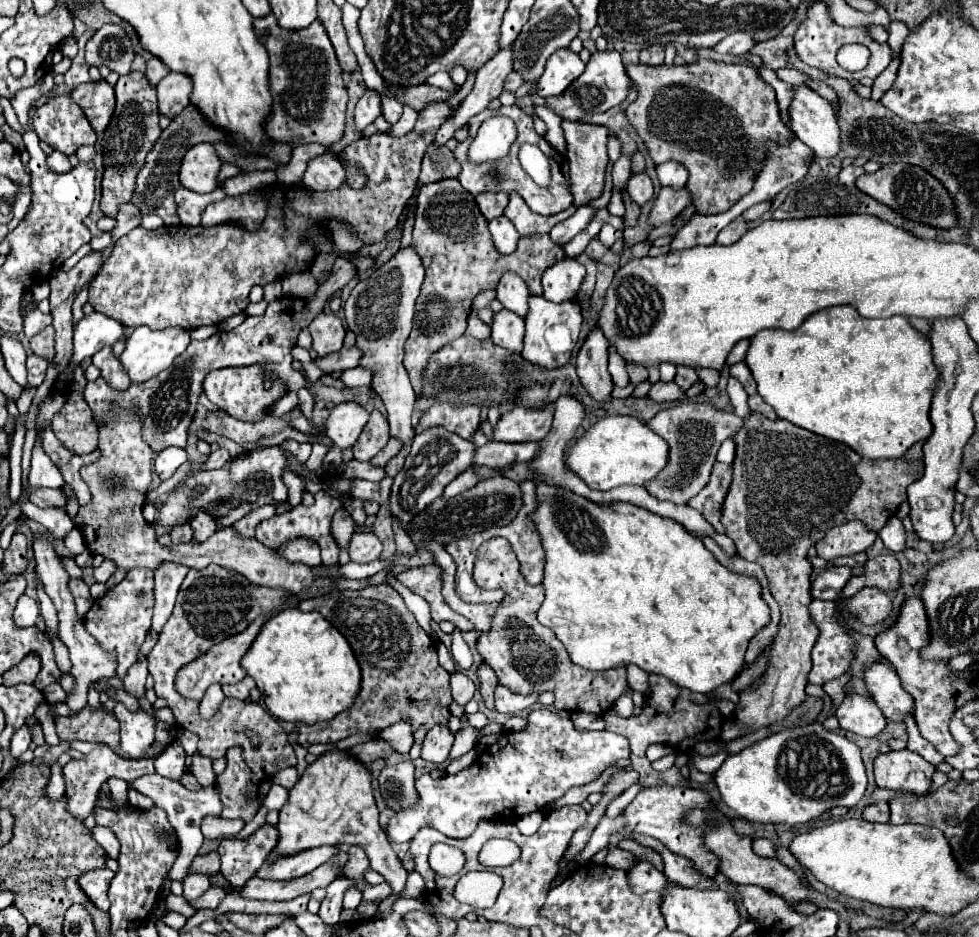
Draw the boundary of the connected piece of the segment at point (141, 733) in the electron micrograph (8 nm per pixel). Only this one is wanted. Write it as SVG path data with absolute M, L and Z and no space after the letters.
M121 702L115 706L115 714L121 724L121 742L119 750L131 758L143 758L145 750L153 744L155 720L147 712L131 712Z

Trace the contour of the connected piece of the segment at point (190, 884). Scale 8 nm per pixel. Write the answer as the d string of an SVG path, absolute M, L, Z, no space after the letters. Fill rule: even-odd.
M189 874L185 880L183 880L183 896L187 900L197 900L199 896L203 896L207 890L209 890L209 880L203 878L201 874Z

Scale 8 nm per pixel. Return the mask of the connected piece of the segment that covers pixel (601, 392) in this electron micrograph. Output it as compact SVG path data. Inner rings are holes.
M597 324L587 334L577 354L577 374L595 400L611 398L611 374L607 372L607 348L605 334L597 330Z

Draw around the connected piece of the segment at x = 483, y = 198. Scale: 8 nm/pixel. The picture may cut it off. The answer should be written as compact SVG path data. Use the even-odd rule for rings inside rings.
M489 192L489 194L477 194L475 196L475 202L481 210L481 214L487 218L487 220L493 220L497 216L503 214L503 208L507 204L507 196L501 194L501 192Z

